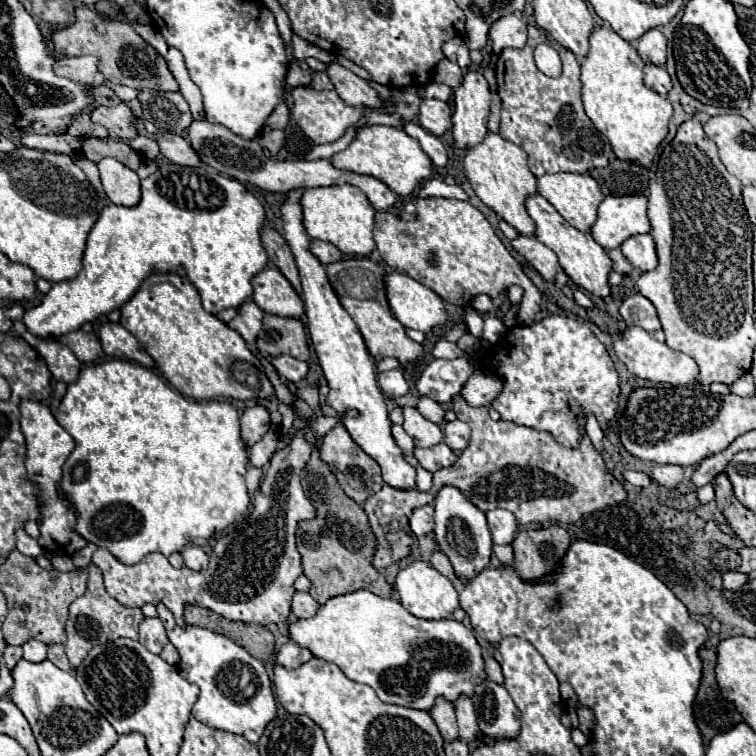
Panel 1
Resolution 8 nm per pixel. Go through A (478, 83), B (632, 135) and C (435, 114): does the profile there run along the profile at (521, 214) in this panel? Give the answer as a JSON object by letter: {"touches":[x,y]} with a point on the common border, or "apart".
{"A":{"touches":[478,143]},"B":"apart","C":"apart"}

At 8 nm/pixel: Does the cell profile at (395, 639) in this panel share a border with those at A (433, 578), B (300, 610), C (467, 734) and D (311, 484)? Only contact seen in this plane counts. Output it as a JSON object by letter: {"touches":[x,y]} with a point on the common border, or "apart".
{"A":{"touches":[419,616]},"B":{"touches":[310,616]},"C":{"touches":[461,694]},"D":{"touches":[358,590]}}

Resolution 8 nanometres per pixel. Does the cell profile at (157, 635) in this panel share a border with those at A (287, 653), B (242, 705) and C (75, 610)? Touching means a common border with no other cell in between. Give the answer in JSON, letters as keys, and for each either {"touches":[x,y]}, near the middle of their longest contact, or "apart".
{"A":"apart","B":{"touches":[167,636]},"C":{"touches":[138,627]}}

